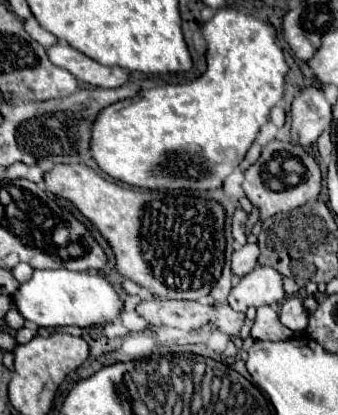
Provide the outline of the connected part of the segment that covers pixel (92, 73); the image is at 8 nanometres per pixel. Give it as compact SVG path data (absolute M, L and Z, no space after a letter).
M65 42L49 46L47 56L55 66L59 66L63 70L69 70L77 80L81 80L85 84L91 84L91 86L117 88L117 86L127 82L127 72L123 74L121 68L103 66L103 64L91 60L89 56L77 52L75 48L71 48Z

